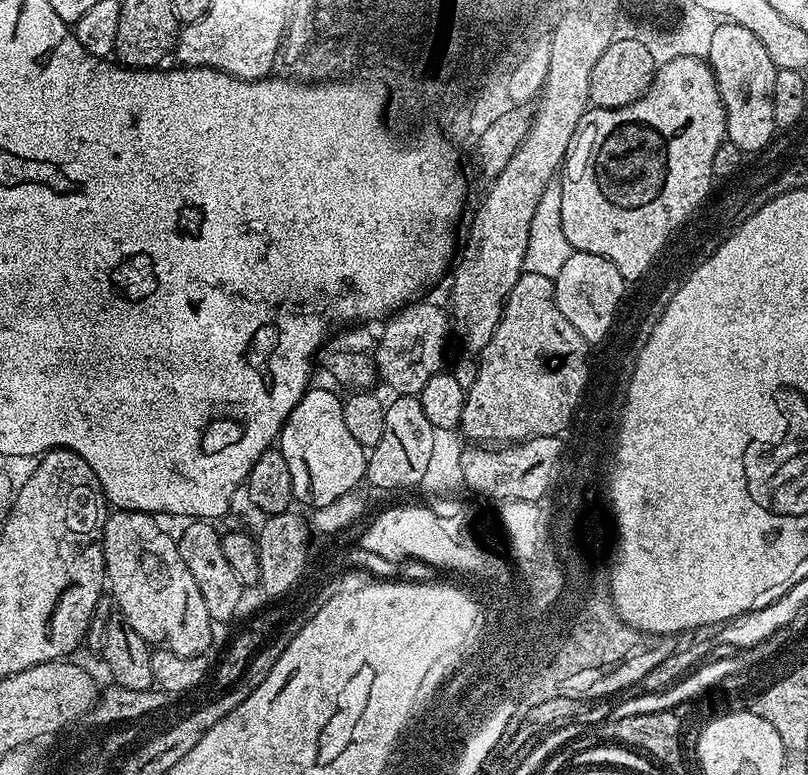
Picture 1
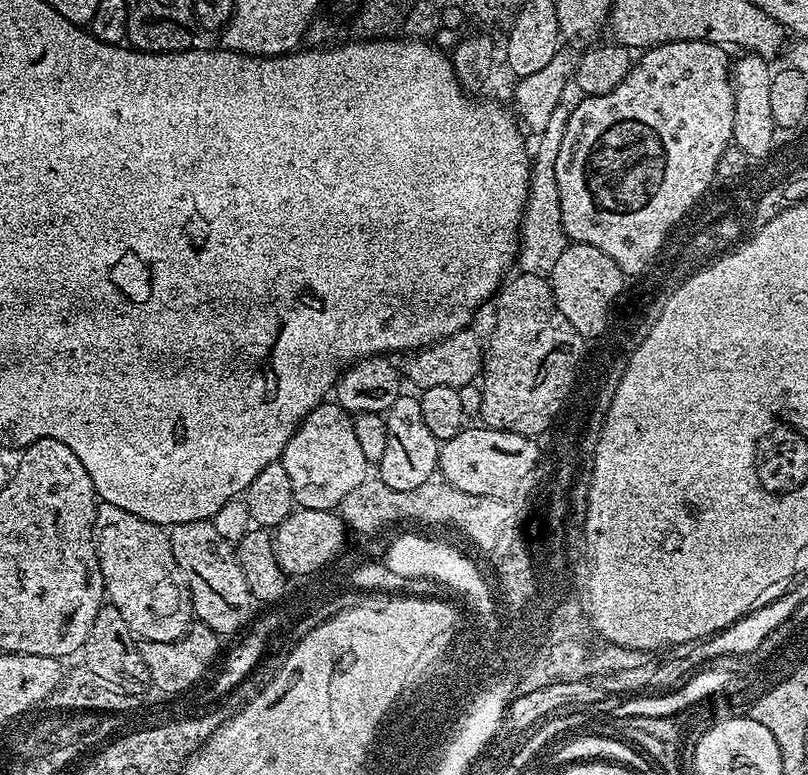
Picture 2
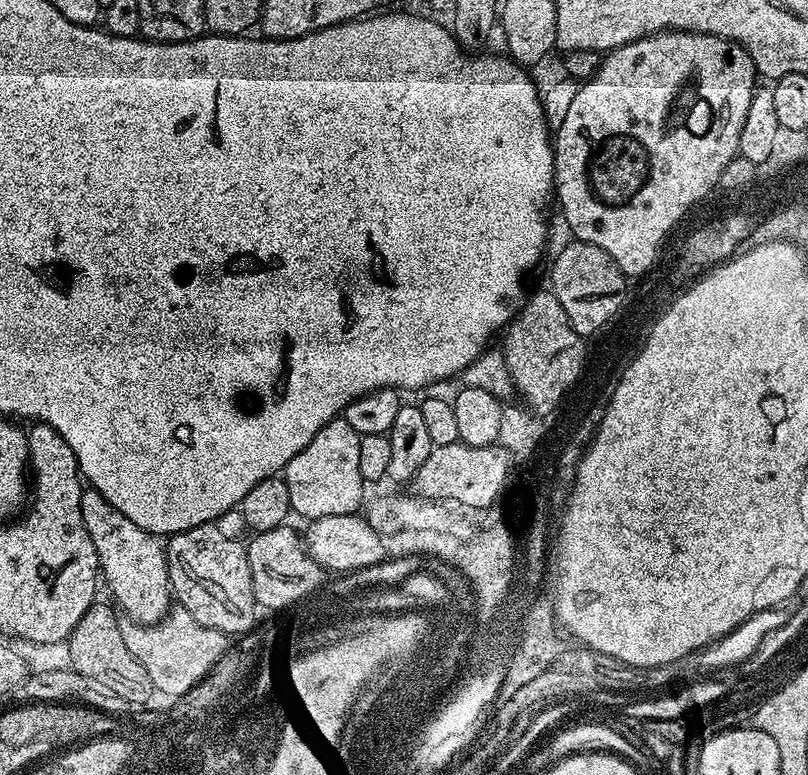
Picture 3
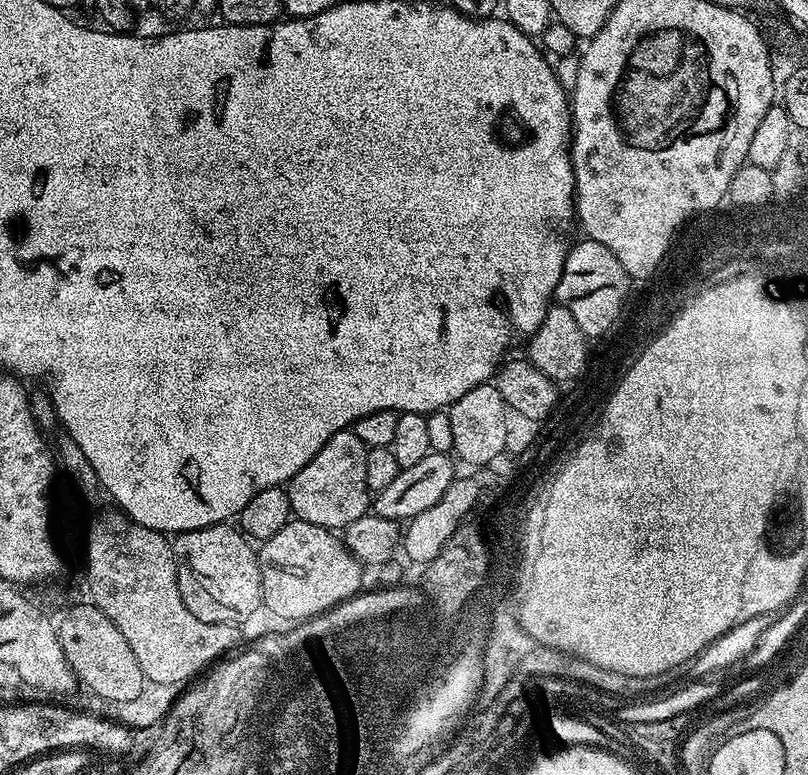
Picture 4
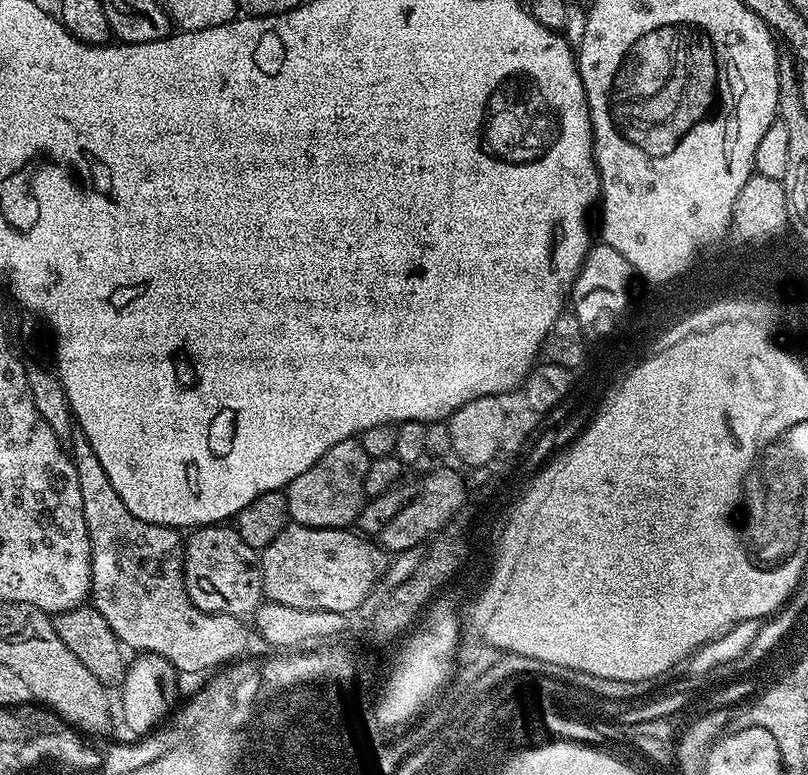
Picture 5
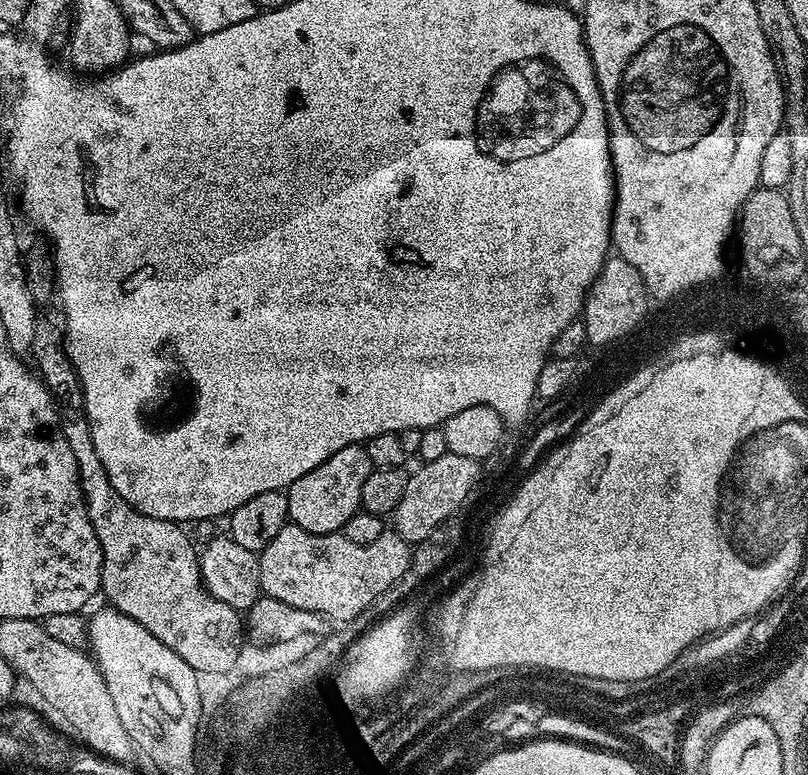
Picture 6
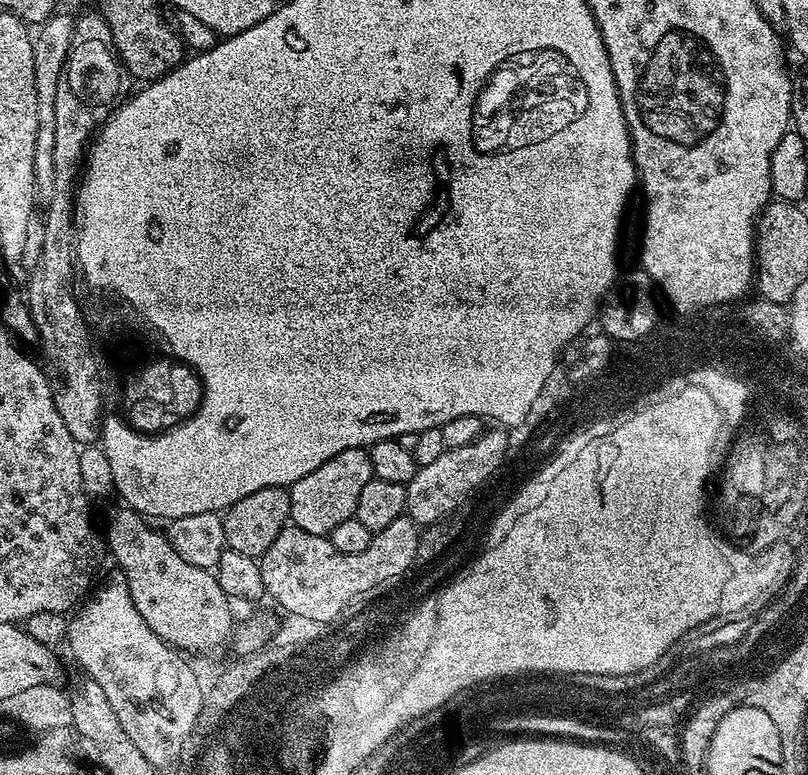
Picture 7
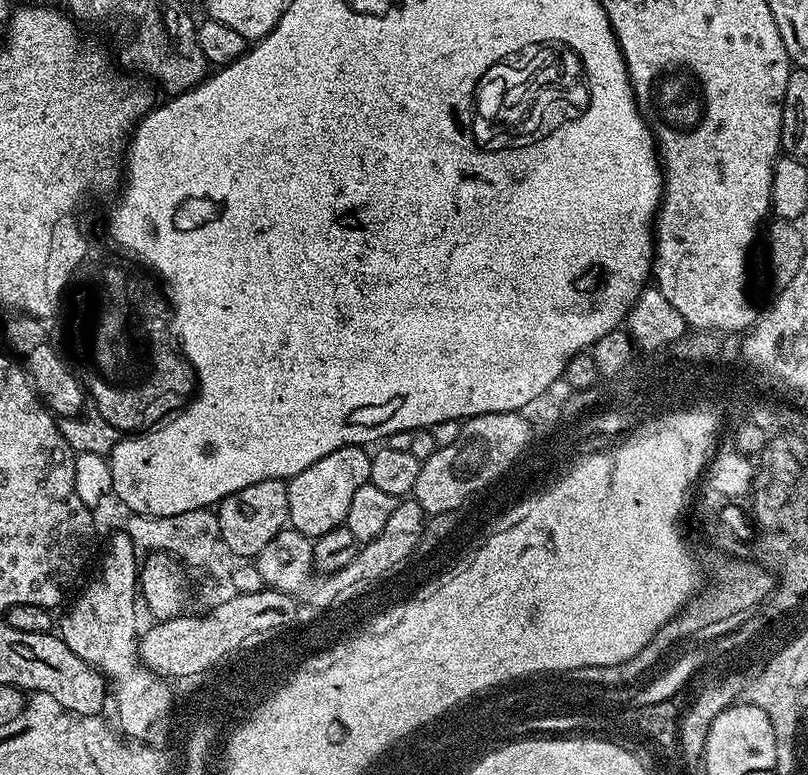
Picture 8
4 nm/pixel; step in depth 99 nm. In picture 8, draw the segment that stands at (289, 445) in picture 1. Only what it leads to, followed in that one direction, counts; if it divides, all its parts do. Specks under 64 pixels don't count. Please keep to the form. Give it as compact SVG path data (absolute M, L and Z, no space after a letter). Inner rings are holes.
M351 444L334 450L334 454L326 454L326 458L318 458L314 466L306 466L302 474L287 481L288 524L309 538L319 538L341 527L348 519L350 502L358 486L369 483L371 460L367 447Z

